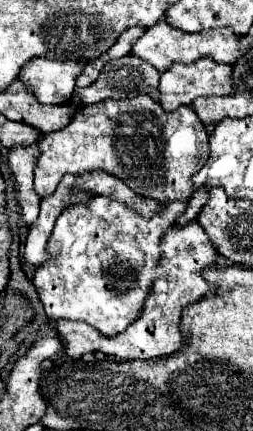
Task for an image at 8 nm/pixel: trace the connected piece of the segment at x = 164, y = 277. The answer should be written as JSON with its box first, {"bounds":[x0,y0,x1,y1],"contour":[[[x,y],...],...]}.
{"bounds":[57,221,219,361],"contour":[[[191,221],[181,229],[169,229],[161,241],[161,261],[157,269],[159,277],[151,285],[151,293],[143,305],[141,317],[135,323],[131,323],[123,333],[109,339],[99,335],[91,325],[75,325],[75,321],[57,321],[57,331],[65,343],[65,353],[71,359],[81,359],[83,355],[99,351],[113,361],[133,361],[155,359],[179,351],[185,343],[185,337],[181,333],[181,313],[187,309],[187,305],[193,305],[195,301],[219,293],[219,287],[213,287],[203,279],[205,267],[217,263],[217,257],[219,251],[215,249],[215,245],[197,221]]]}

